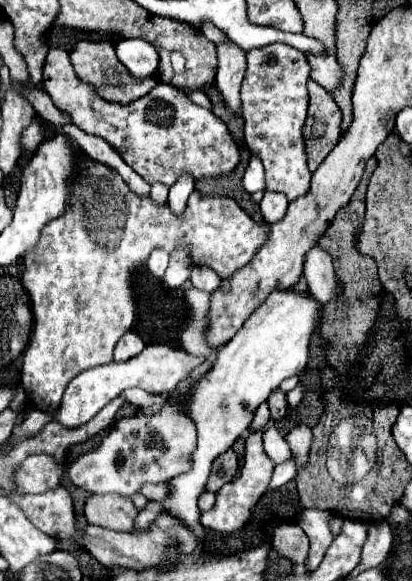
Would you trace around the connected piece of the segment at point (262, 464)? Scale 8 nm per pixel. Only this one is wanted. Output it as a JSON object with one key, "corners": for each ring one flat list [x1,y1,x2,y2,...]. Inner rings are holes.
{"corners":[[251,431,251,435,247,435,247,449,245,449,245,463,241,469,239,479,223,485,217,491,217,503,211,511,203,513,201,523,211,529,211,531,219,531,223,535,229,535,237,529,241,529,253,513,255,503,259,501,259,497,269,489,269,481,271,481,271,473,273,473,273,461,265,455,263,451,263,431]]}

